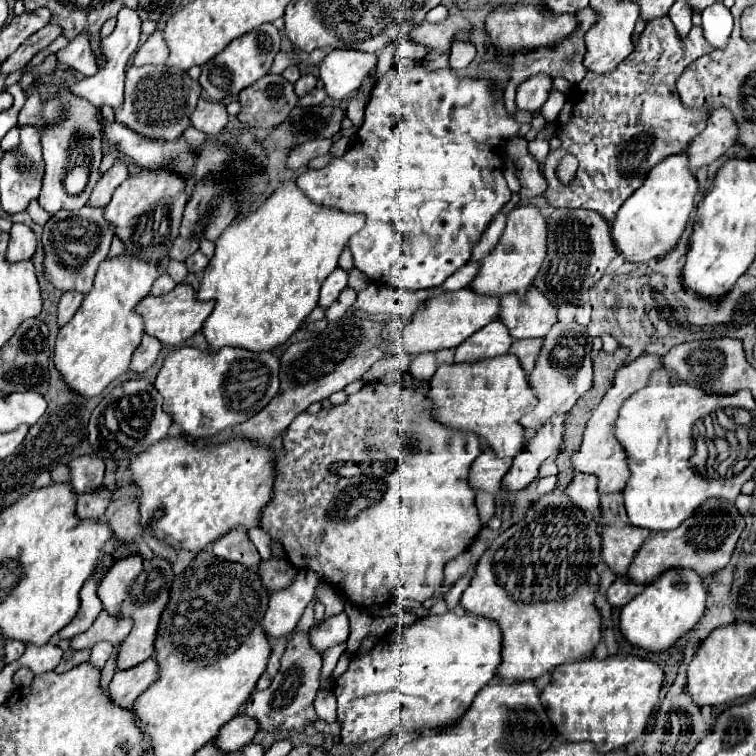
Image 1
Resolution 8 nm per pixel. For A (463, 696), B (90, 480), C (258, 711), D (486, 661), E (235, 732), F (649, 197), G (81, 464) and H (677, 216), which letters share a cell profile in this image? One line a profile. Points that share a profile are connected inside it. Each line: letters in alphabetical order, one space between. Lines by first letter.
A D
B G
C
E
F H

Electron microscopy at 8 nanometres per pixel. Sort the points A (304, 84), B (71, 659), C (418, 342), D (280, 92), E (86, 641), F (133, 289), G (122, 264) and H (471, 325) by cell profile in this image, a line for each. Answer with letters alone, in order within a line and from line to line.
A
B
C H
D
E
F G

